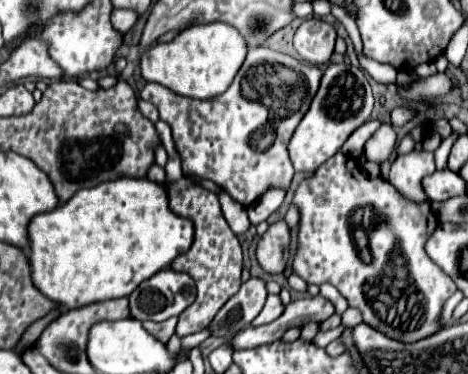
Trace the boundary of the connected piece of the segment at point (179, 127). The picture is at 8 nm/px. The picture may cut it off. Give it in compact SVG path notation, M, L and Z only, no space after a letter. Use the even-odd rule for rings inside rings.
M259 46L257 50L249 50L231 86L215 98L181 98L157 84L145 84L139 96L153 102L159 108L161 120L171 124L183 174L199 180L213 180L235 202L249 206L269 188L289 190L295 170L287 154L287 142L309 110L319 88L321 74L323 72L313 64L305 64L293 56ZM269 120L271 132L275 134L271 150L257 152L251 144L251 136Z

